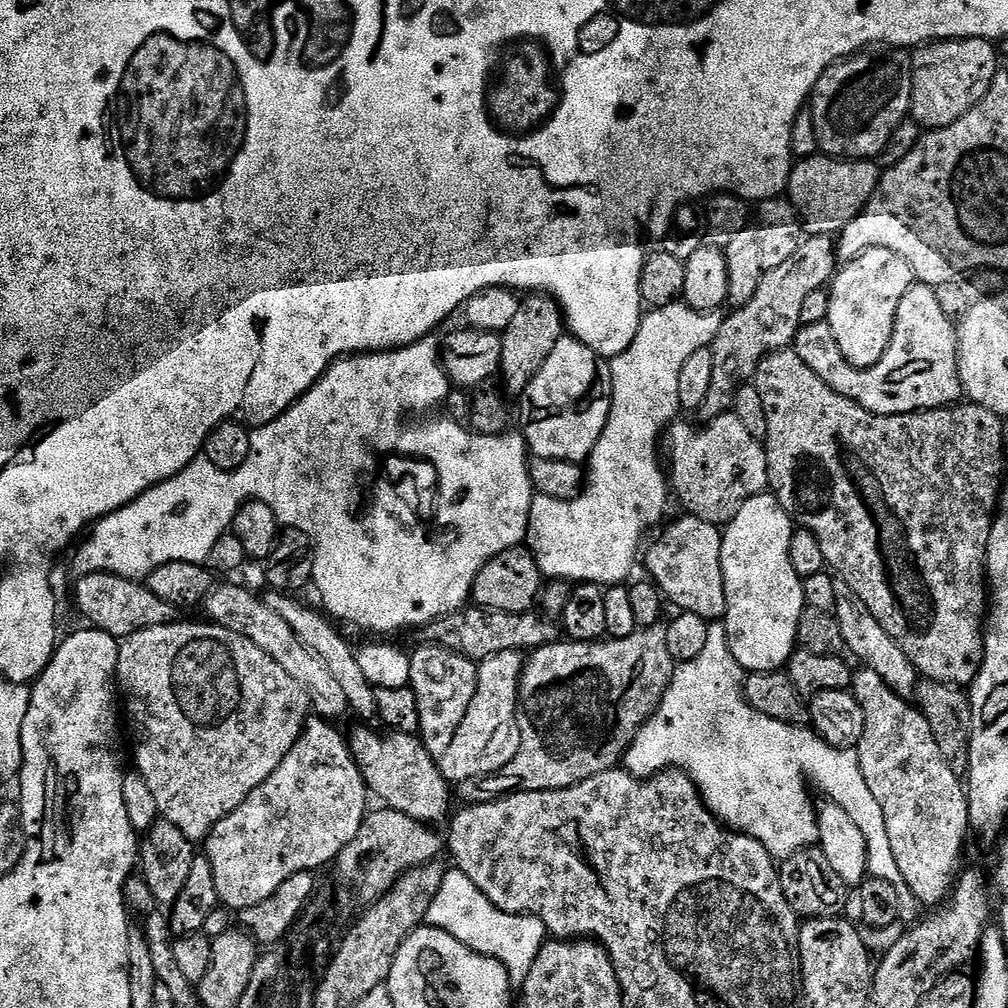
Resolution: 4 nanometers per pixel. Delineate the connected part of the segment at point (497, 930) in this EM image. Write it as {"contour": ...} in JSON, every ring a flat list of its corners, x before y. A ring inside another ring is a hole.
{"contour":[[459,870,445,871,442,890,438,894,438,898,434,898,432,907,435,927,459,934,475,952,481,952,483,956,494,956,496,959,504,961,504,965,508,968,508,975,520,982,523,982,530,974,530,966,534,966,534,960,538,958,540,948,546,943,546,929,541,920,527,914,503,912,465,872]]}

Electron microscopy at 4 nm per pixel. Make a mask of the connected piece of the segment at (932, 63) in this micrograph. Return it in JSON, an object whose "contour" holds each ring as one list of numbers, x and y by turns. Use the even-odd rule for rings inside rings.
{"contour":[[965,36,963,40,937,40,915,49,912,58,912,111,917,124,925,129,945,128,962,114,974,110,990,90,994,82,996,65,996,47,991,40,980,36]]}

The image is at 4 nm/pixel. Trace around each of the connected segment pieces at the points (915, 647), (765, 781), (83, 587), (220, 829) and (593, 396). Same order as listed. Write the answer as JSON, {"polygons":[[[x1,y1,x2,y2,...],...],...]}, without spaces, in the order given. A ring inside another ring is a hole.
{"polygons":[[[789,346,781,352,771,352,758,369,758,387,766,409,768,428,768,459,774,484,780,487,778,499,785,508,796,507,799,523,816,535,824,551,829,569,844,575,847,587,882,622,882,626,895,636,904,648,904,653,916,664,917,673,924,672,931,681,943,684,971,685,984,665,986,645,986,613,990,608,990,581,988,579,988,539,992,525,1001,507,1000,491,1004,488,1004,424,1001,413,992,412,980,404,957,402,943,408,929,408,923,412,907,412,901,416,877,416,864,408,857,400,835,392,831,385,812,369,795,347]],[[716,622,711,625,709,642,702,654,694,660,683,661,671,673,662,702,640,728,635,742,628,747,626,766,633,775,645,778,666,772,673,766,685,770,702,789,704,802,717,820,762,842,762,846,766,846,774,858,787,858,803,848,815,845,820,839,818,808,815,803,812,805,808,780,804,777,808,764,820,764,822,771,832,775,831,797,835,803,845,806,869,803,868,786,853,757,851,760,848,756,851,755,839,748,829,748,826,741,814,738,811,731,797,730,793,725,770,718,748,703,746,673,728,644,727,627]],[[92,572,79,581,80,604,93,625,117,638,133,636,138,630,162,626,173,619,173,605,148,589,147,583,114,572]],[[309,719,304,725,304,733,290,750,290,754,286,758,282,758,282,766,278,766,278,770,274,770,274,774,270,774,270,778,266,778,266,782,262,782,262,786,258,786,258,790,254,790,246,798,246,802,242,802,242,806,238,806,238,810,234,810,230,814,226,814,226,818,222,818,222,822,218,822,212,827,212,832,206,838,206,855,212,863,213,872,217,883,217,893,219,897,224,898,223,907,228,910,243,910,250,906,258,906,258,902,266,902,266,898,270,898,270,894,274,894,274,890,278,890,278,886,282,886,282,882,286,882,286,878,294,878,294,874,299,872,312,872,320,868,323,864,328,864,337,859,343,853,344,849,356,843,356,835,358,830,364,824,364,817,370,811,368,805,368,796,370,797,370,789,364,775,360,772,360,765,357,764,352,756,352,749,349,741,335,728,332,724,327,724,324,720]],[[566,334,554,346,554,354,546,358,542,370,532,379,532,421,526,431,526,443,533,457,558,458,576,463,589,459,594,446,606,430,606,422,612,413,612,370,607,359,602,358,592,345,571,334]]]}

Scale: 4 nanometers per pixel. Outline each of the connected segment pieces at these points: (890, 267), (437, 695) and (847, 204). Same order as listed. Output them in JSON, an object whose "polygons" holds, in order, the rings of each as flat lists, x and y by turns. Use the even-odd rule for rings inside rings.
{"polygons":[[[893,248,866,250,858,258,847,261,837,271,831,285,834,324,838,329,843,351,857,368,873,368,886,354,886,350,892,345,892,337,896,335,896,319,900,316,902,302,908,299,908,291,917,280,911,259,902,252,895,252]],[[425,643,423,647,411,653,410,684,415,689,421,714,418,735,424,741,429,754,439,758,446,754,450,742,454,742,454,734,458,734,458,726,462,726,462,718,466,718,470,710,470,702,474,702,479,667,477,661,471,656,466,656,455,648,429,643]],[[827,154,797,159,786,192,805,229,818,236,843,233,845,226,863,212,880,185,882,168,877,164,868,158,837,158]]]}

